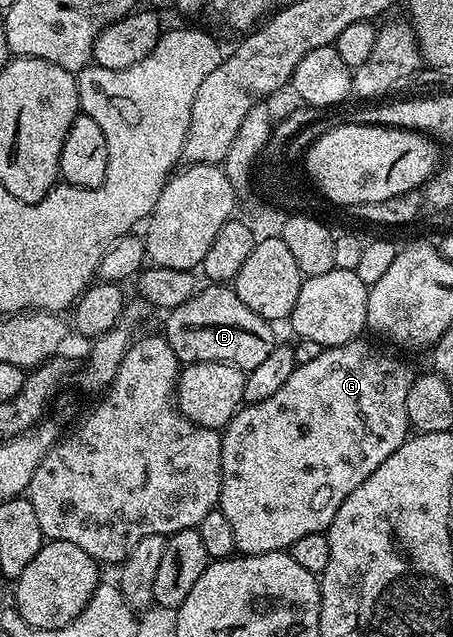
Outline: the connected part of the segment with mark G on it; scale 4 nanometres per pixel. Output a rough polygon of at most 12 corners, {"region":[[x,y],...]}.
{"region":[[360,337],[222,432],[236,552],[287,551],[409,438]]}

